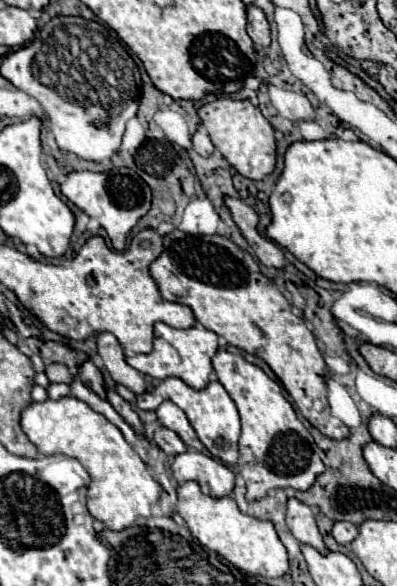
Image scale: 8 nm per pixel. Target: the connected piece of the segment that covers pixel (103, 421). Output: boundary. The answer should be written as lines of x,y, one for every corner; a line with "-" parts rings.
74,396
32,402
22,412
20,426
40,454
72,456
88,470
92,476
88,486
88,512
110,530
122,530
132,526
138,516
152,514
152,504
160,498
160,486
136,450
124,440
120,428
106,416
94,412
86,402

